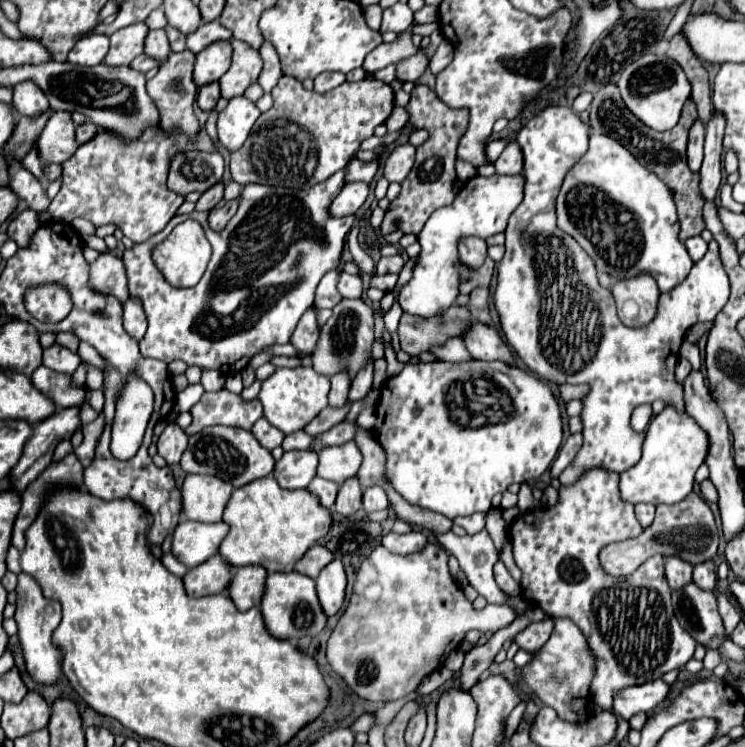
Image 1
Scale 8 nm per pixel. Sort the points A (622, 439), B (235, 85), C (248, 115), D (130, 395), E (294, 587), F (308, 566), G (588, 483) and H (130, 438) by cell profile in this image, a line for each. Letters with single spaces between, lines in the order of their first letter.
A
B
C
D H
E
F
G

